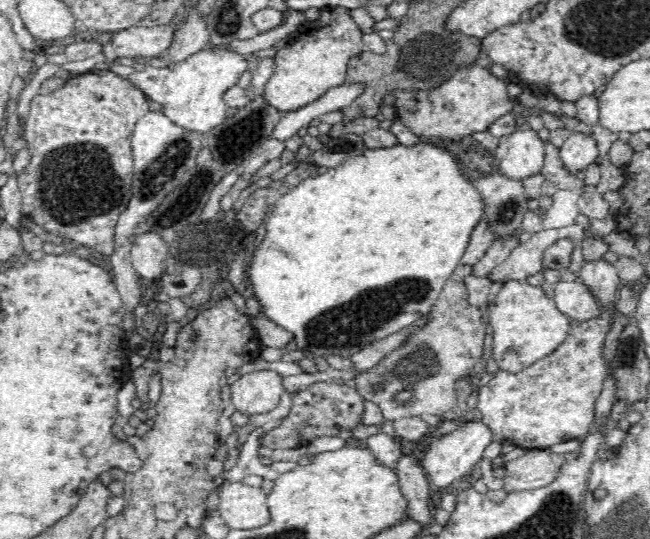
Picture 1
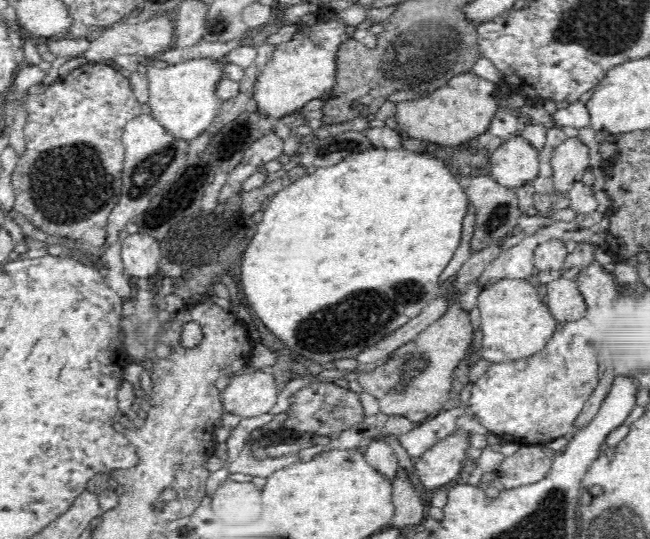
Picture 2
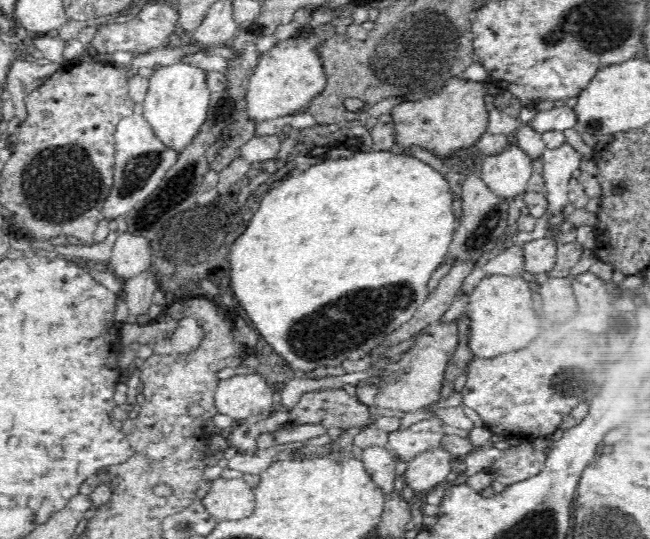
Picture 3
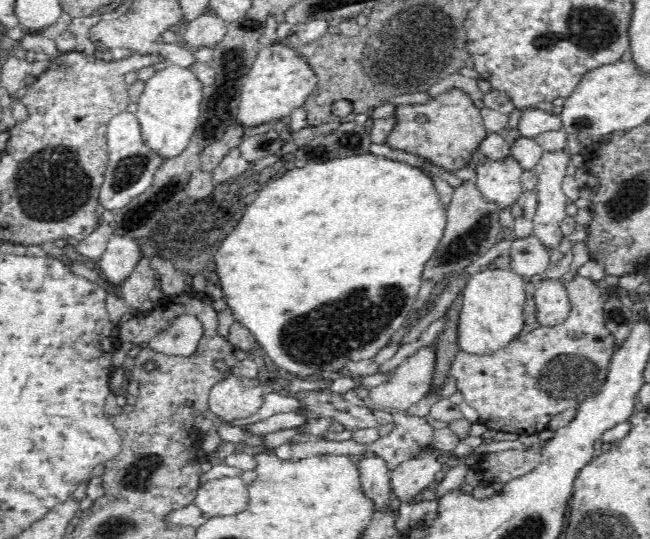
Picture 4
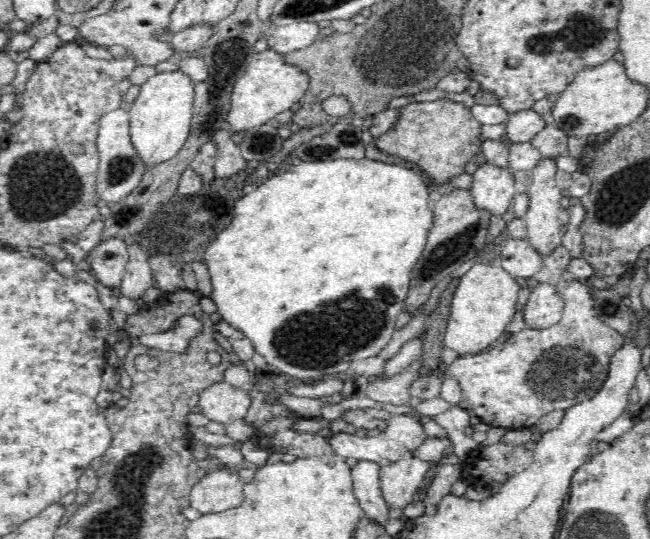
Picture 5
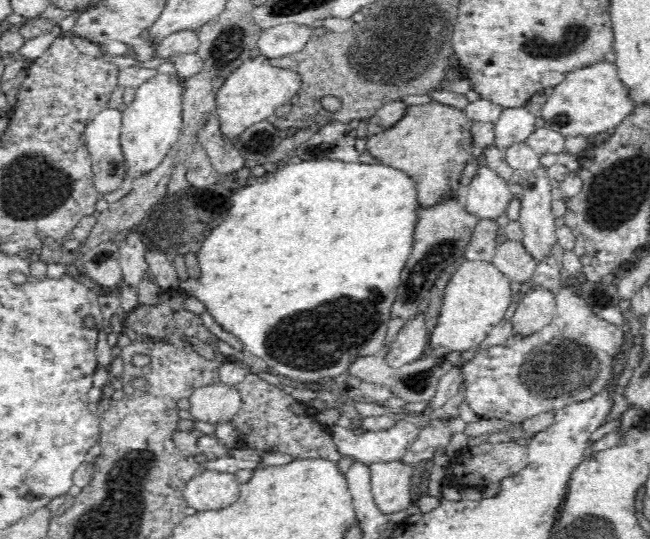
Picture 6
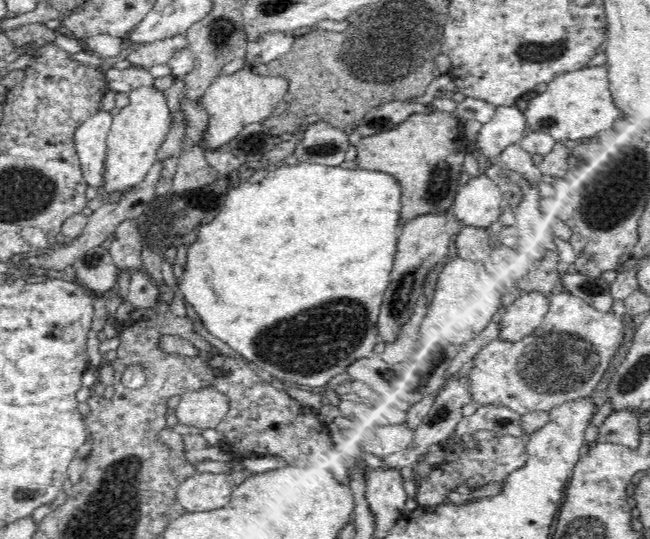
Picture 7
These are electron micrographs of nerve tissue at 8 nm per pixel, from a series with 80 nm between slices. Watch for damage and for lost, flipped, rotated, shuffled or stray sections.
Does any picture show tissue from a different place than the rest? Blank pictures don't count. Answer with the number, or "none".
none

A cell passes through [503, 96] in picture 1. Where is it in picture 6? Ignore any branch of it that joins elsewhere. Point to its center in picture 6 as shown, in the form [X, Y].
[431, 145]

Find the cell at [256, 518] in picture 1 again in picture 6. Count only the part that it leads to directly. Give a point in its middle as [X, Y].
[211, 490]

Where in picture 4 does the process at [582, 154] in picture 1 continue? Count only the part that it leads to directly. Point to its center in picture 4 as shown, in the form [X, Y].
[551, 200]

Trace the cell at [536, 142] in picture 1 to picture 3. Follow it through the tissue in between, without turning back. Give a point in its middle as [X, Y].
[506, 176]

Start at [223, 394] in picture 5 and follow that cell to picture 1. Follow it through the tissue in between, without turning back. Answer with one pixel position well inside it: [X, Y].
[256, 393]

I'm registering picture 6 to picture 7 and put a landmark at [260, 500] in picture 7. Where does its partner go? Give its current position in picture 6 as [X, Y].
[262, 496]

